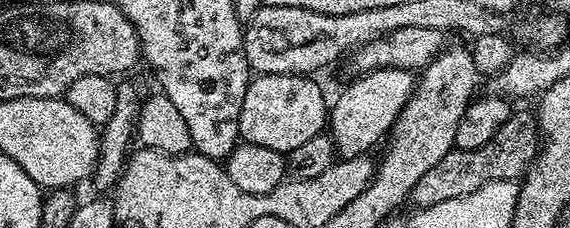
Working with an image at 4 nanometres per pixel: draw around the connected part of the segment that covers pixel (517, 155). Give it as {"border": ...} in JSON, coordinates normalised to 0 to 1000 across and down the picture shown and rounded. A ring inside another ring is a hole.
{"border":[[[905,482],[872,566],[872,588],[858,618],[858,636],[847,636],[844,654],[809,662],[793,654],[725,811],[719,904],[740,917],[753,899],[774,899],[774,882],[795,882],[795,864],[816,864],[823,846],[837,846],[844,811],[858,811],[865,794],[911,794],[932,737],[932,715],[946,671],[946,566],[937,500],[925,487]]]}

